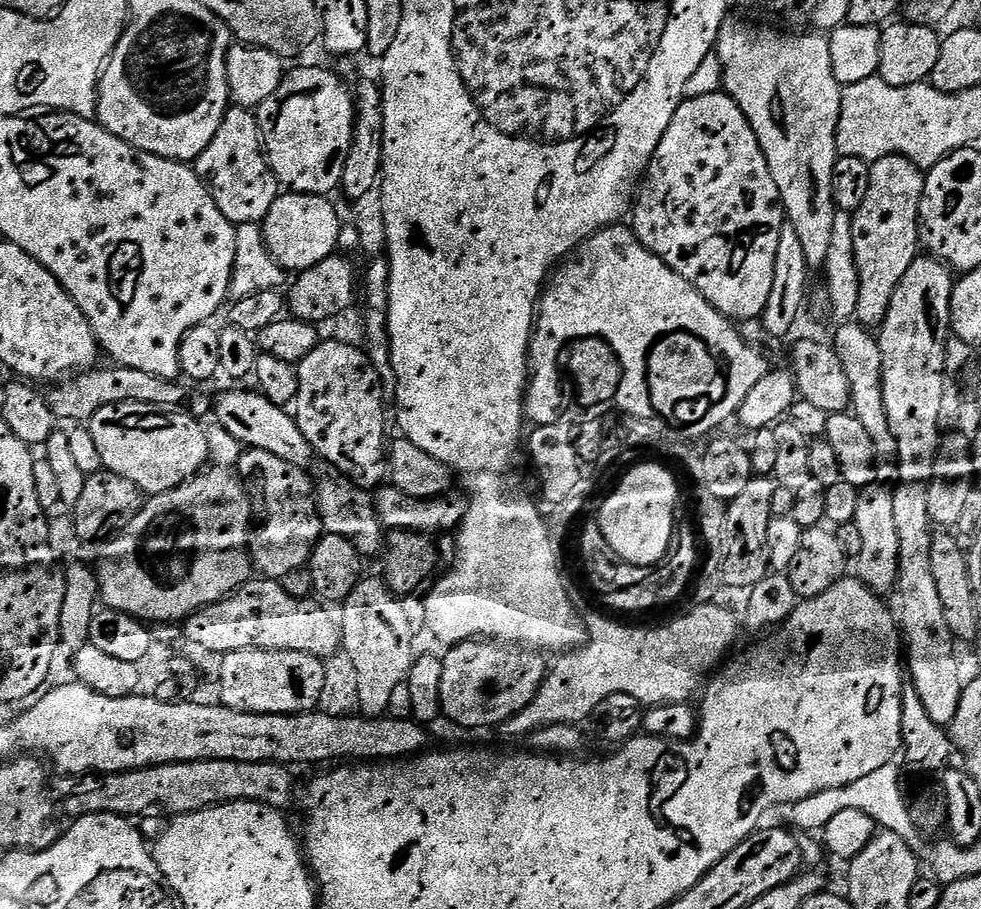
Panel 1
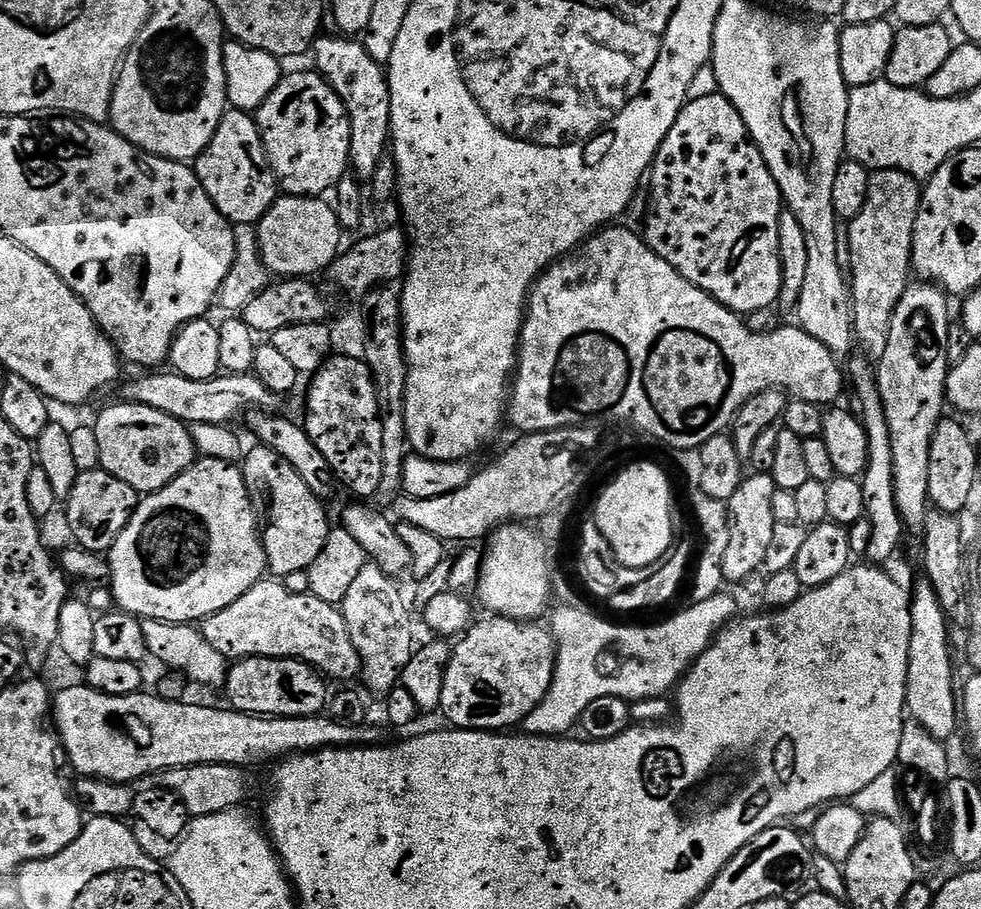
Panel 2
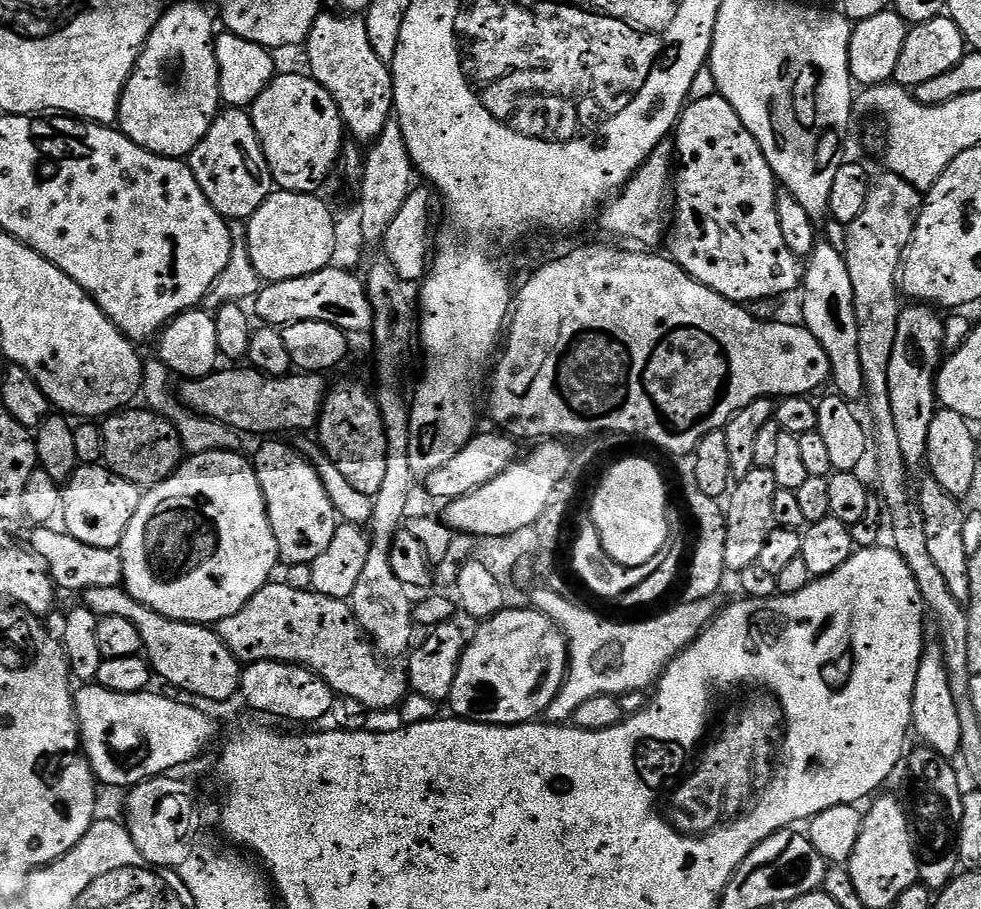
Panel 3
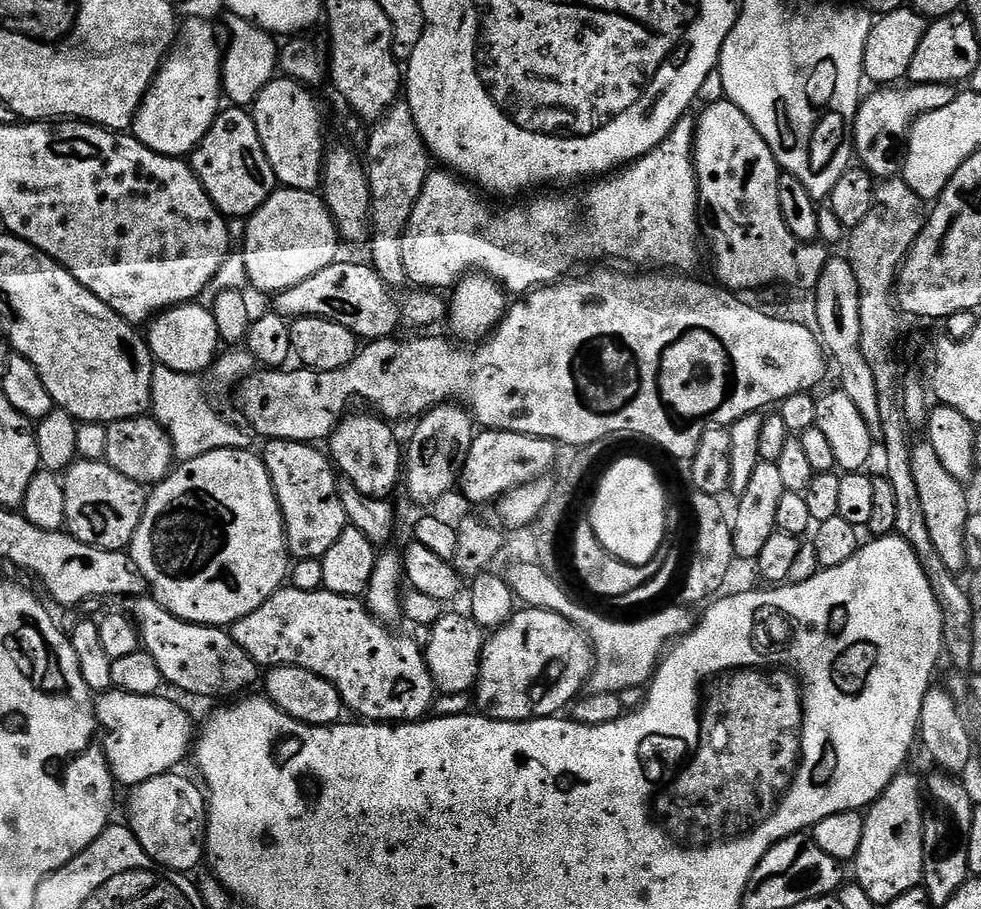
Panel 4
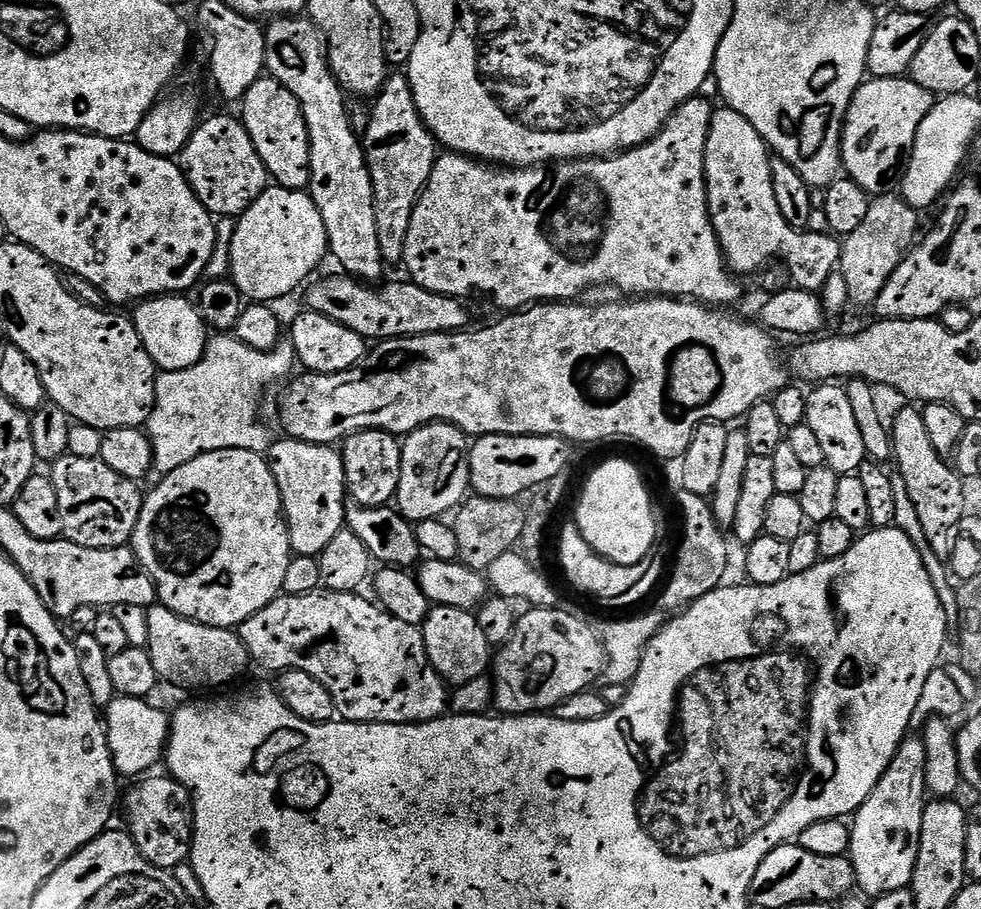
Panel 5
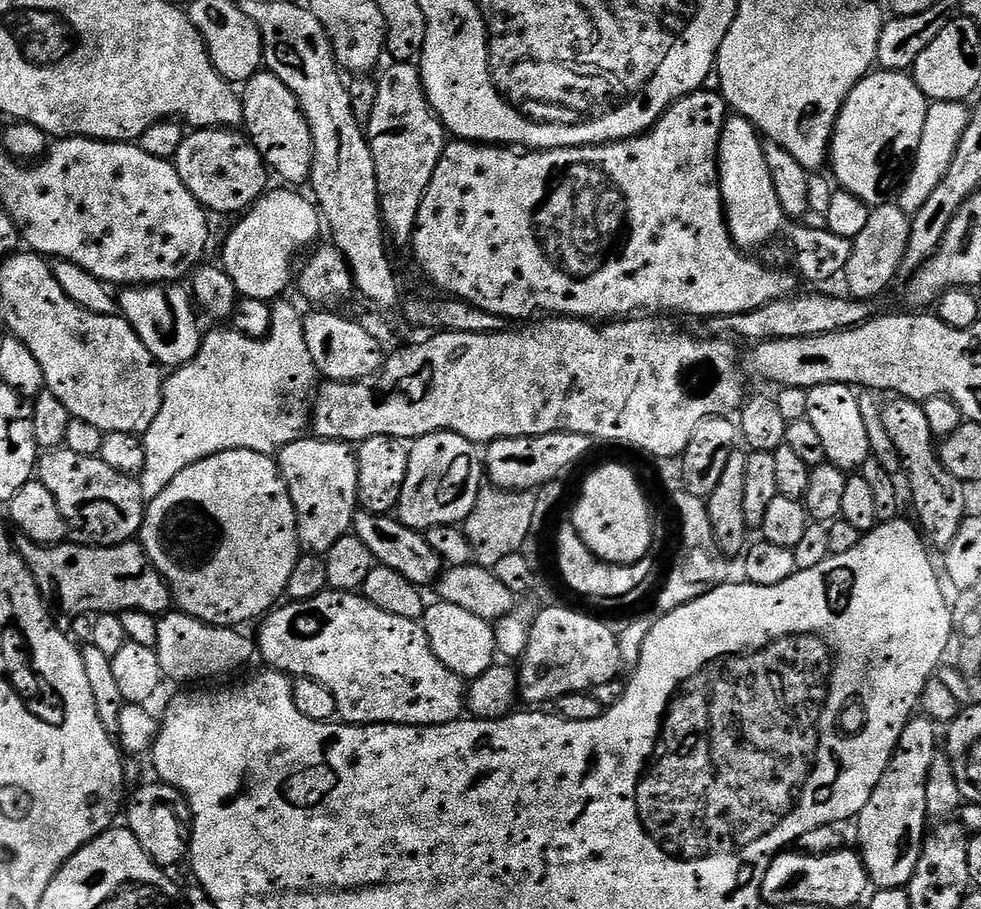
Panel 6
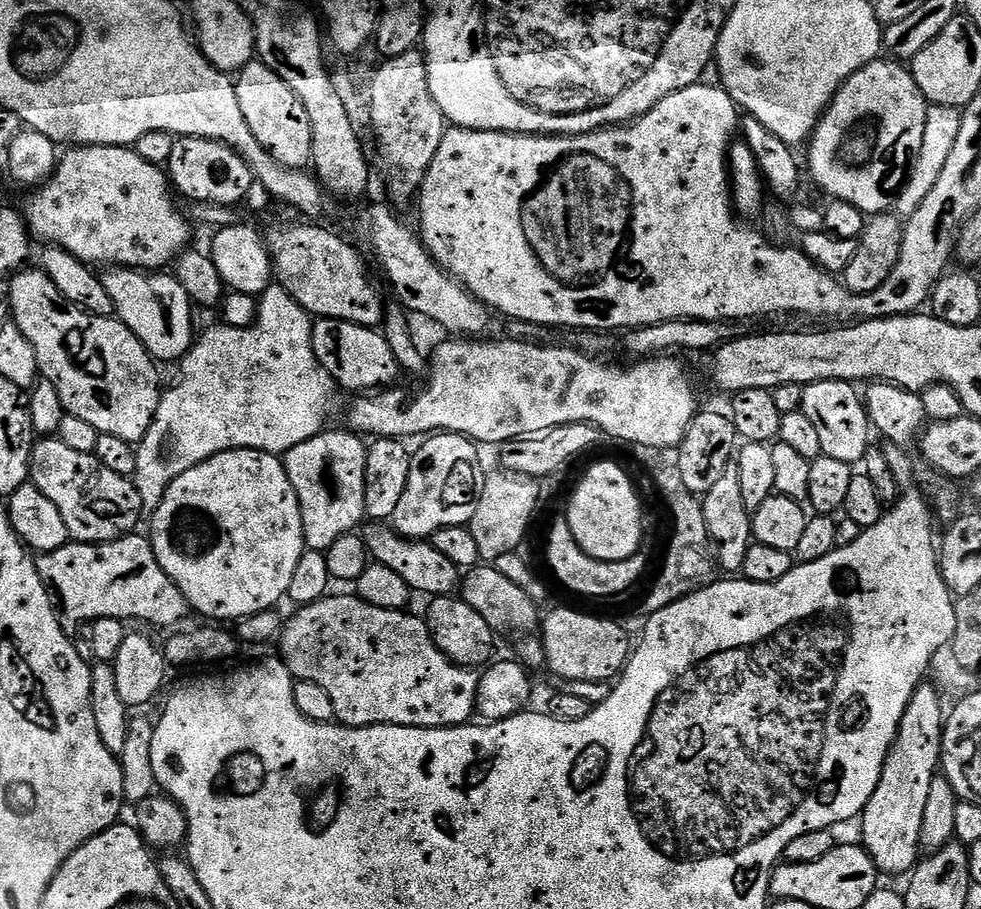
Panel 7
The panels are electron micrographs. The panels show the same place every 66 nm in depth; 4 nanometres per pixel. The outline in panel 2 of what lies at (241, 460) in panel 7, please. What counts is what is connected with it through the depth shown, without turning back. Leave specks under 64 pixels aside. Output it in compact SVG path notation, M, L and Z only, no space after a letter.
M209 456L197 459L195 464L186 469L174 482L167 484L162 490L145 495L137 503L136 512L130 518L130 522L122 530L122 534L114 542L114 546L106 553L108 570L110 573L110 589L115 598L115 603L123 611L131 616L140 617L143 620L160 620L168 624L195 625L203 622L210 614L218 614L218 610L226 610L230 602L238 602L250 586L254 586L259 580L265 579L269 571L268 559L264 553L264 541L258 531L258 513L252 503L252 494L248 491L248 484L244 481L244 473L239 463L231 460L219 460Z

